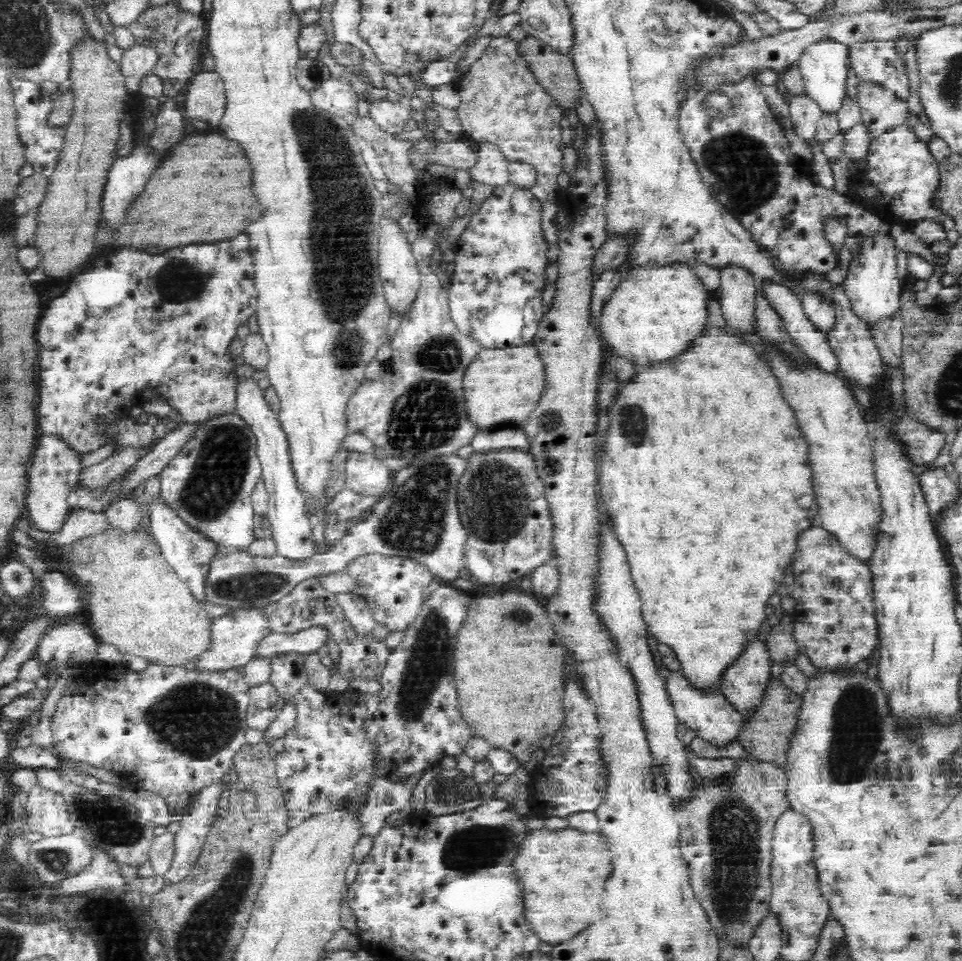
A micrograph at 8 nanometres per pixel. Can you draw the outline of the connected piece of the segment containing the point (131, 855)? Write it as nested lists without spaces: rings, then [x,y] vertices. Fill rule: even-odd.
[[[37,769],[37,782],[44,790],[62,795],[73,832],[80,835],[88,846],[108,855],[118,866],[130,865],[138,869],[148,860],[155,837],[154,828],[150,823],[140,821],[138,809],[133,804],[120,796],[101,796],[98,792],[78,786],[54,769]]]

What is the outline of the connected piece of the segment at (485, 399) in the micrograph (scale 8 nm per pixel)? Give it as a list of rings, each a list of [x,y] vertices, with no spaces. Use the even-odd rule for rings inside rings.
[[[534,345],[504,347],[504,350],[500,350],[500,348],[496,350],[481,349],[462,374],[461,391],[465,399],[466,418],[477,430],[520,427],[536,409],[542,384],[544,384],[544,365],[542,365]]]

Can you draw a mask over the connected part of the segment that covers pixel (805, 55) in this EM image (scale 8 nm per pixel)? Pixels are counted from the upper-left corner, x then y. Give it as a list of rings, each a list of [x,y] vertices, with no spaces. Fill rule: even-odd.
[[[831,35],[813,39],[804,48],[796,66],[800,69],[807,96],[813,98],[823,112],[837,112],[846,93],[846,74],[850,67],[849,45],[838,42]]]

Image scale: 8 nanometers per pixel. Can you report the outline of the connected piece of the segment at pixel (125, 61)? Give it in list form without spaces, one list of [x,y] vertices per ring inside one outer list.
[[[134,42],[122,51],[120,66],[125,77],[142,77],[158,64],[159,56],[151,46]]]

